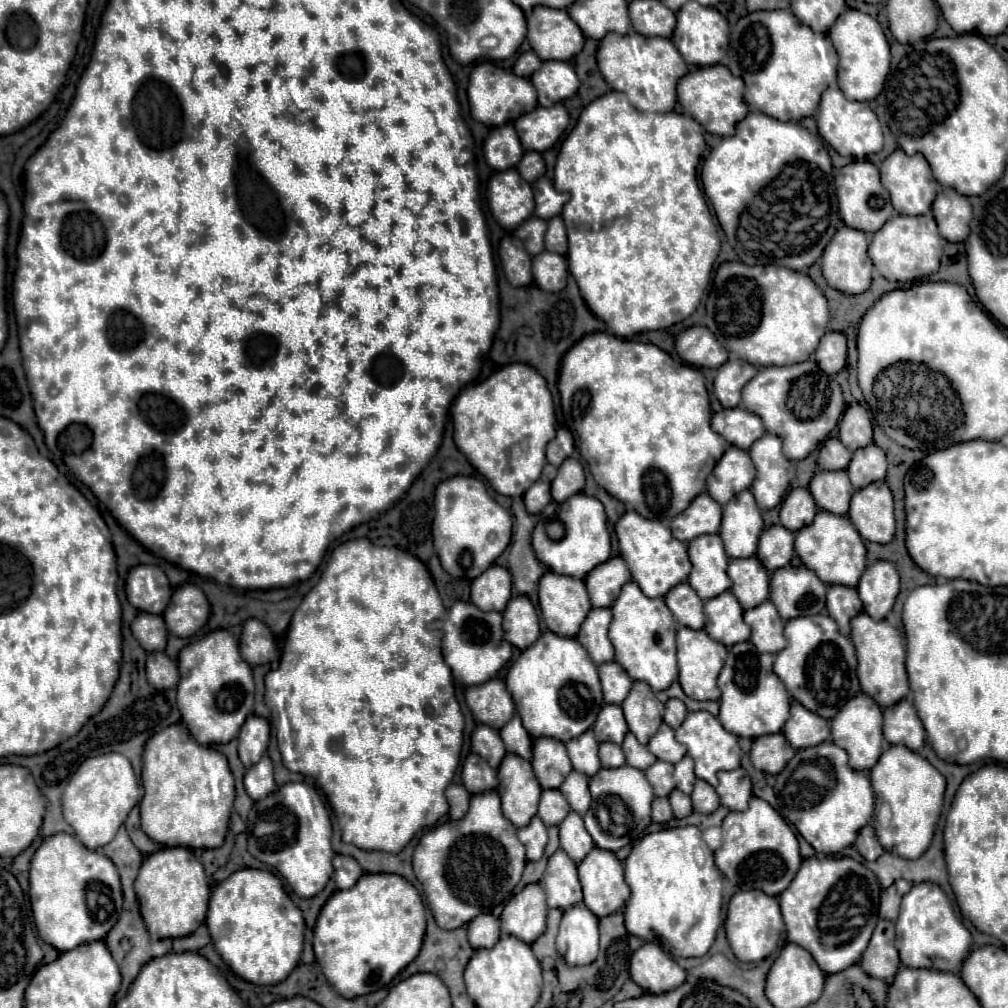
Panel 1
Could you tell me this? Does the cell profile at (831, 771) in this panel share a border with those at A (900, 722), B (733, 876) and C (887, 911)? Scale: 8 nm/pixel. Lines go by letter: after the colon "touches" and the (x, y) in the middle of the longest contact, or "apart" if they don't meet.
A: apart
B: touches (782, 816)
C: apart

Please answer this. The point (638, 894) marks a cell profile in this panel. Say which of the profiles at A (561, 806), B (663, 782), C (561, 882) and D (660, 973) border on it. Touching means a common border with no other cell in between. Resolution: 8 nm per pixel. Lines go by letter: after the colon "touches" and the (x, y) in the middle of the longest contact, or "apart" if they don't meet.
A: apart
B: apart
C: apart
D: touches (656, 940)

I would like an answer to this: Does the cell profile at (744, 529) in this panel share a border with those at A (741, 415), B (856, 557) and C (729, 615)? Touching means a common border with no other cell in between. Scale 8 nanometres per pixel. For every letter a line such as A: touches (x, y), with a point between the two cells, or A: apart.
A: apart
B: apart
C: apart

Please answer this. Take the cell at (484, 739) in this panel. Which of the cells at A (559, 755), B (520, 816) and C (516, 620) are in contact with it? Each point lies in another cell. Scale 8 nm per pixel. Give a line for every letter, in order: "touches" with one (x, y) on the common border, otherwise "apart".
A: apart
B: touches (501, 761)
C: apart

